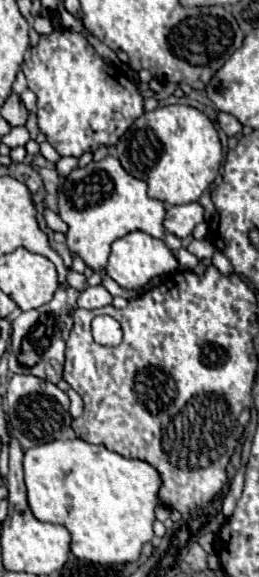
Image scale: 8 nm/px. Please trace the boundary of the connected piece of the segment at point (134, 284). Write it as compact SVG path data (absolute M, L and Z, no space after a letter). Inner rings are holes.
M131 232L123 238L119 238L117 242L113 242L111 246L111 254L107 260L107 274L121 286L127 290L139 290L143 288L153 276L159 274L174 274L180 271L181 267L175 254L167 248L167 244L163 240L157 240L145 232Z

